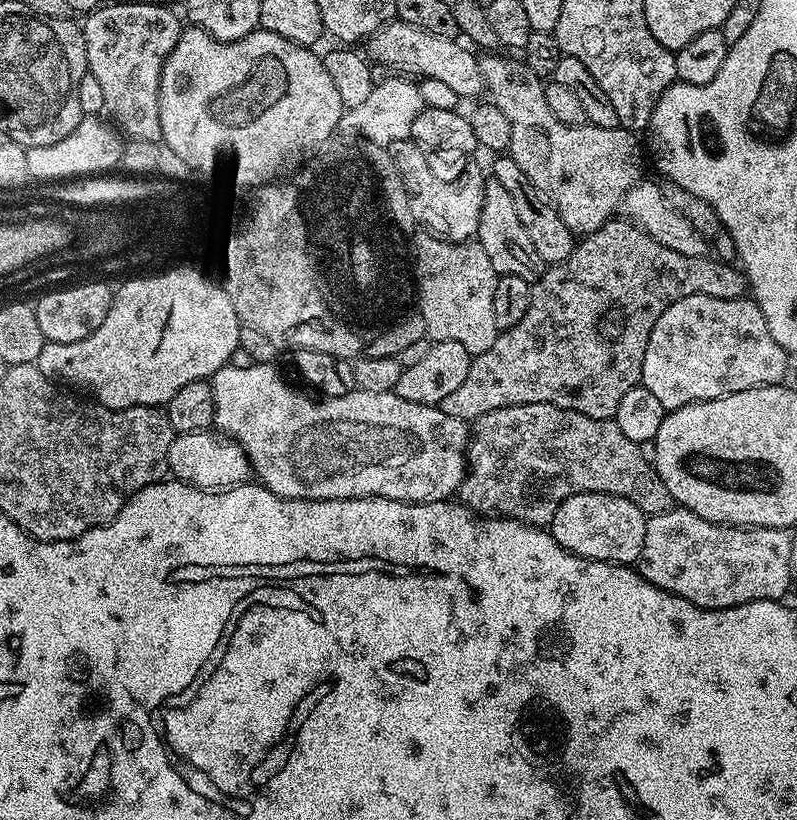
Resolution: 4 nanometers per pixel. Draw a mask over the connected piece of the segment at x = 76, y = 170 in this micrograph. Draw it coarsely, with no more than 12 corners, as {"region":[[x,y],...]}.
{"region":[[85,116],[28,157],[40,182],[113,171],[119,131]]}

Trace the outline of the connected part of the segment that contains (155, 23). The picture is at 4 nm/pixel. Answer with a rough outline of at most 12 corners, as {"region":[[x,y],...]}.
{"region":[[160,4],[82,20],[107,119],[160,140],[160,75],[182,20]]}

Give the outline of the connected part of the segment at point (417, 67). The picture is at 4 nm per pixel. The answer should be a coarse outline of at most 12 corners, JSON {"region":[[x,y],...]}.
{"region":[[396,18],[373,61],[438,78],[461,98],[484,88],[477,53]]}

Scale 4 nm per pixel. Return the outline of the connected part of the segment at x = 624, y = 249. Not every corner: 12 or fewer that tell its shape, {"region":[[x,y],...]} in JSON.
{"region":[[607,220],[438,407],[613,419],[654,322],[731,263]]}

